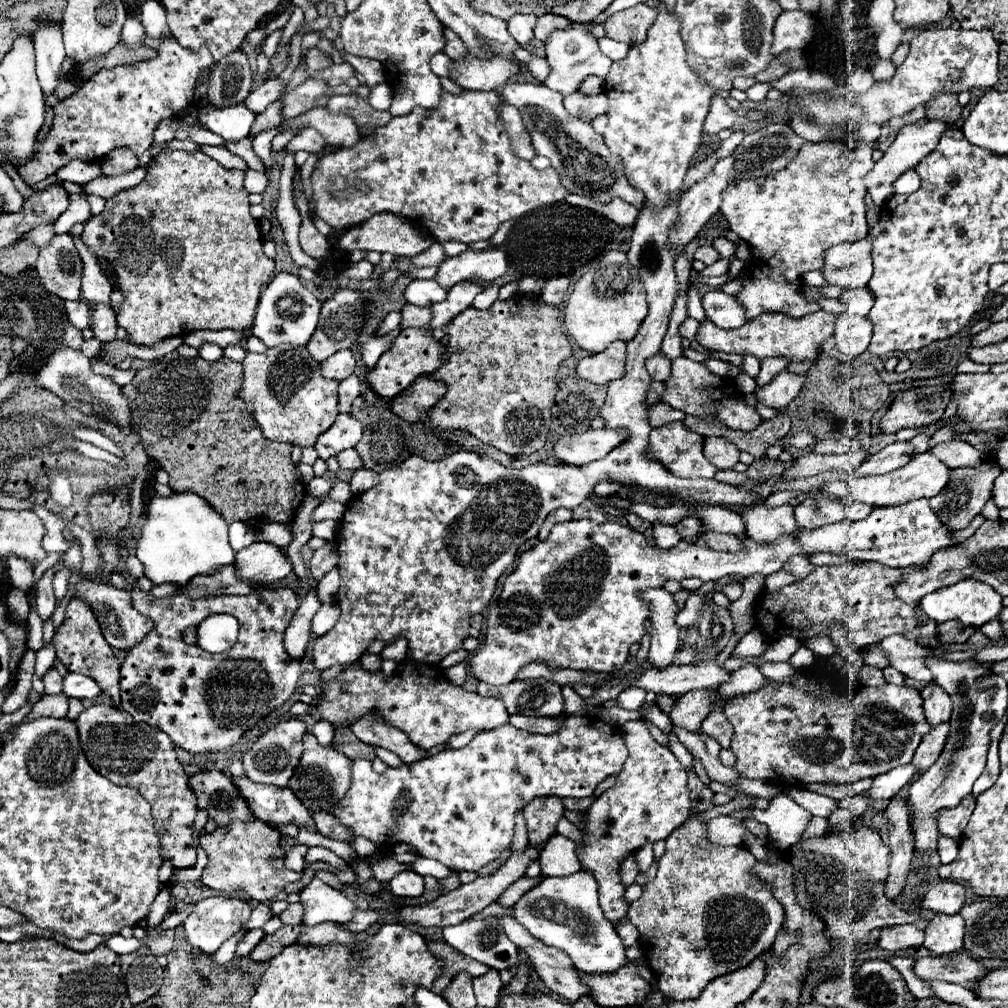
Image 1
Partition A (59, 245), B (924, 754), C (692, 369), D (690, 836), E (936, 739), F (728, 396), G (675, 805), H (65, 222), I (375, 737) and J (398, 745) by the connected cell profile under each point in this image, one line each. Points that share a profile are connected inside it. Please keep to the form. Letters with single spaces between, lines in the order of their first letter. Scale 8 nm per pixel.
A
B E
C F
D
G
H
I J

